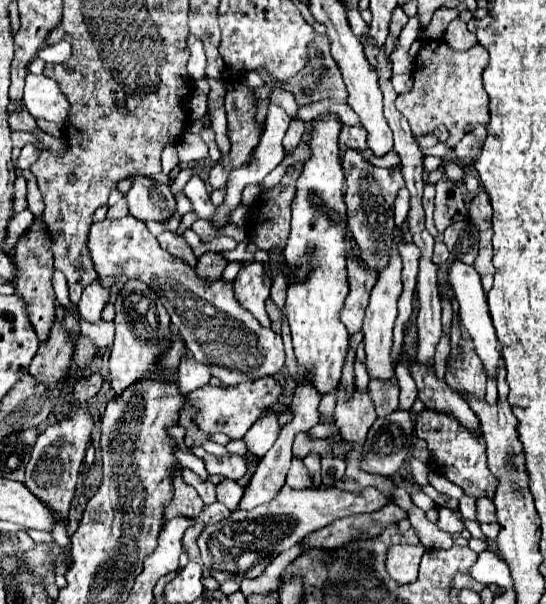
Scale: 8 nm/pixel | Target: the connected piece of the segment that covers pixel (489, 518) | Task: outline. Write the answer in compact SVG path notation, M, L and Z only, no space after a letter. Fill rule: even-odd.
M479 498L477 500L477 522L497 522L495 504L491 498Z

